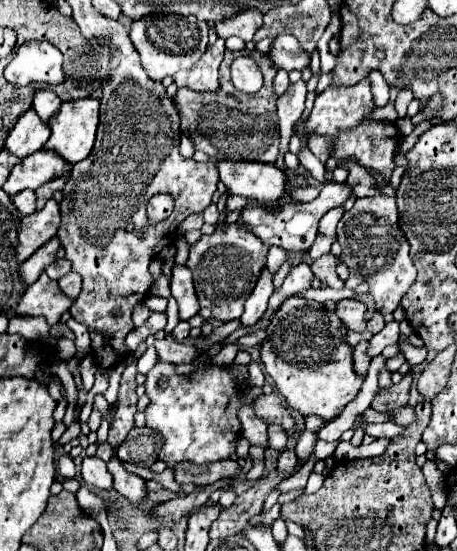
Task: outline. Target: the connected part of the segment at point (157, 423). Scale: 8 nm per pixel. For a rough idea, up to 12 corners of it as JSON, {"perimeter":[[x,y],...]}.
{"perimeter":[[223,365],[189,375],[147,373],[147,427],[159,459],[209,465],[239,443],[249,405],[289,437],[295,419],[277,393],[239,395]]}

